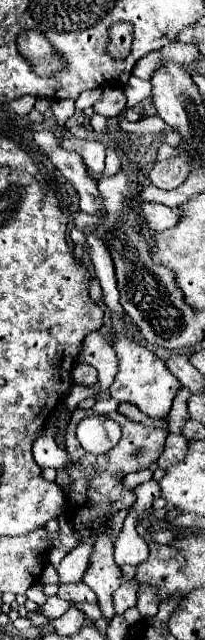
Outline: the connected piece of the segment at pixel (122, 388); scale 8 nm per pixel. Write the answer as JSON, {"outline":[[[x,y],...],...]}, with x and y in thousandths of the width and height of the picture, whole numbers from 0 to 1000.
{"outline":[[[556,523],[556,545],[566,545],[566,558],[576,558],[576,583],[566,583],[556,598],[537,602],[537,617],[585,630],[624,627],[624,630],[663,633],[722,652],[751,652],[751,655],[810,652],[829,645],[839,623],[859,620],[868,608],[888,605],[878,595],[829,583],[810,567],[790,561],[771,561],[741,548],[722,548],[712,542],[654,536],[595,523]]]}

